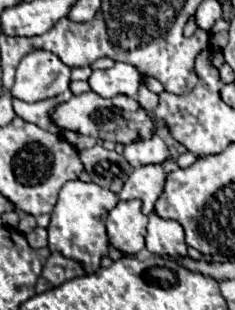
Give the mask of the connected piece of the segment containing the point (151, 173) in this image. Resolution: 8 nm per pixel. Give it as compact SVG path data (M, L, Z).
M148 164L136 168L128 180L124 182L122 190L118 192L120 200L142 200L142 212L148 216L154 212L154 202L158 200L164 188L166 174L160 164Z

